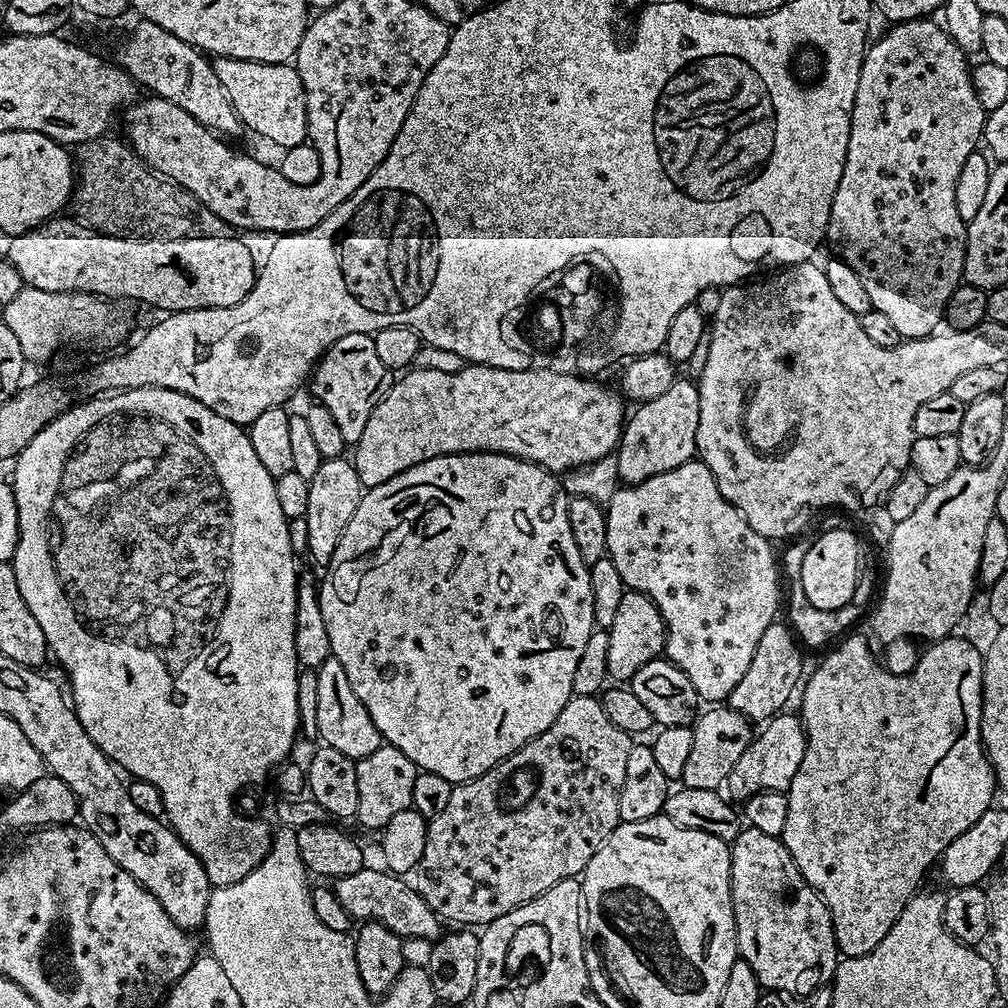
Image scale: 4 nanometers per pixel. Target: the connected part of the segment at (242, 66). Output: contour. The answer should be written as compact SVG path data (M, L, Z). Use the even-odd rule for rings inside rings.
M220 56L213 59L212 68L218 76L218 80L222 82L223 89L226 90L227 97L230 98L235 112L250 132L254 131L260 136L265 136L270 143L277 144L277 149L280 150L293 148L309 139L310 117L306 114L306 98L304 97L302 78L296 73L295 67L291 63L266 64L259 63L257 60Z

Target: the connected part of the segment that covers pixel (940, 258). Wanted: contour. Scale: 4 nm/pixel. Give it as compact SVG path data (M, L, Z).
M921 18L906 20L902 24L892 24L889 32L881 40L873 39L867 45L862 62L862 70L858 78L858 94L854 98L850 138L846 150L846 162L842 170L842 178L838 182L838 190L834 194L834 202L830 206L830 222L828 223L827 243L837 257L862 278L862 286L866 286L866 294L870 294L872 307L877 308L898 330L904 340L921 340L923 336L931 336L946 316L948 299L961 287L964 274L964 247L966 246L966 222L958 214L958 206L954 206L954 186L958 182L958 174L962 174L962 165L971 152L977 151L984 134L985 110L982 102L978 102L978 94L972 85L970 64L966 61L966 53L948 37L935 19Z

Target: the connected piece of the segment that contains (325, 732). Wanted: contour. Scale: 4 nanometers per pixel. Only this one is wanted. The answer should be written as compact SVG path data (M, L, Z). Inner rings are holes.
M329 656L326 662L322 662L320 668L315 669L316 676L316 728L320 731L321 741L324 744L334 746L346 754L351 760L366 758L366 754L374 754L382 743L382 737L378 726L374 726L374 718L362 706L362 698L354 694L354 686L350 686L350 678L346 678L346 669L338 658Z

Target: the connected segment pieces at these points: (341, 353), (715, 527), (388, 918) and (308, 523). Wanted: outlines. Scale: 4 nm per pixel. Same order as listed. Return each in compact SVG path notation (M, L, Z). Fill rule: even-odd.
M366 332L346 334L346 338L338 338L338 342L334 342L334 346L330 346L324 351L310 377L312 392L316 395L313 396L315 403L326 406L326 410L330 410L335 424L340 428L345 445L348 446L355 446L358 438L362 438L362 430L366 430L366 421L370 419L374 406L378 406L378 402L382 402L382 398L390 391L393 383L393 369L388 368L378 359L378 350L374 347L372 336Z
M693 458L685 462L682 466L678 466L674 470L666 470L662 474L658 474L654 478L646 478L640 484L630 484L620 486L616 489L616 493L611 498L606 507L606 546L608 547L607 559L614 562L614 566L618 570L618 574L622 574L622 582L625 589L641 592L646 594L646 598L650 598L650 602L654 602L654 606L658 606L658 610L664 619L664 630L666 632L666 642L664 643L663 655L674 666L678 666L682 670L682 674L686 674L686 678L690 678L691 684L694 685L694 690L698 690L701 701L704 702L724 702L734 690L734 686L738 686L738 682L742 682L742 678L746 675L747 668L750 667L750 661L754 658L754 650L758 650L758 642L762 639L762 634L766 634L766 626L777 623L778 616L776 611L780 608L780 584L782 585L782 572L778 567L778 556L772 553L773 545L762 534L758 534L758 530L754 530L750 526L750 522L746 522L746 518L732 505L726 502L726 498L722 498L722 490L718 490L718 482L714 482L714 474L710 474L710 466L706 466L698 458Z
M365 866L358 870L358 874L346 874L341 880L335 881L336 900L342 906L342 910L351 914L353 921L376 920L382 926L394 930L394 934L401 938L413 936L416 940L428 940L427 942L439 940L442 935L440 917L434 914L434 910L430 910L430 906L426 906L426 902L422 902L415 887L404 880L407 879L383 867Z
M339 456L333 460L321 460L314 478L308 480L310 498L306 501L306 514L302 521L304 540L308 543L308 556L314 563L326 566L334 558L334 550L338 550L346 526L350 526L350 518L354 518L354 510L358 510L358 502L366 489L358 478L358 470L351 459Z

